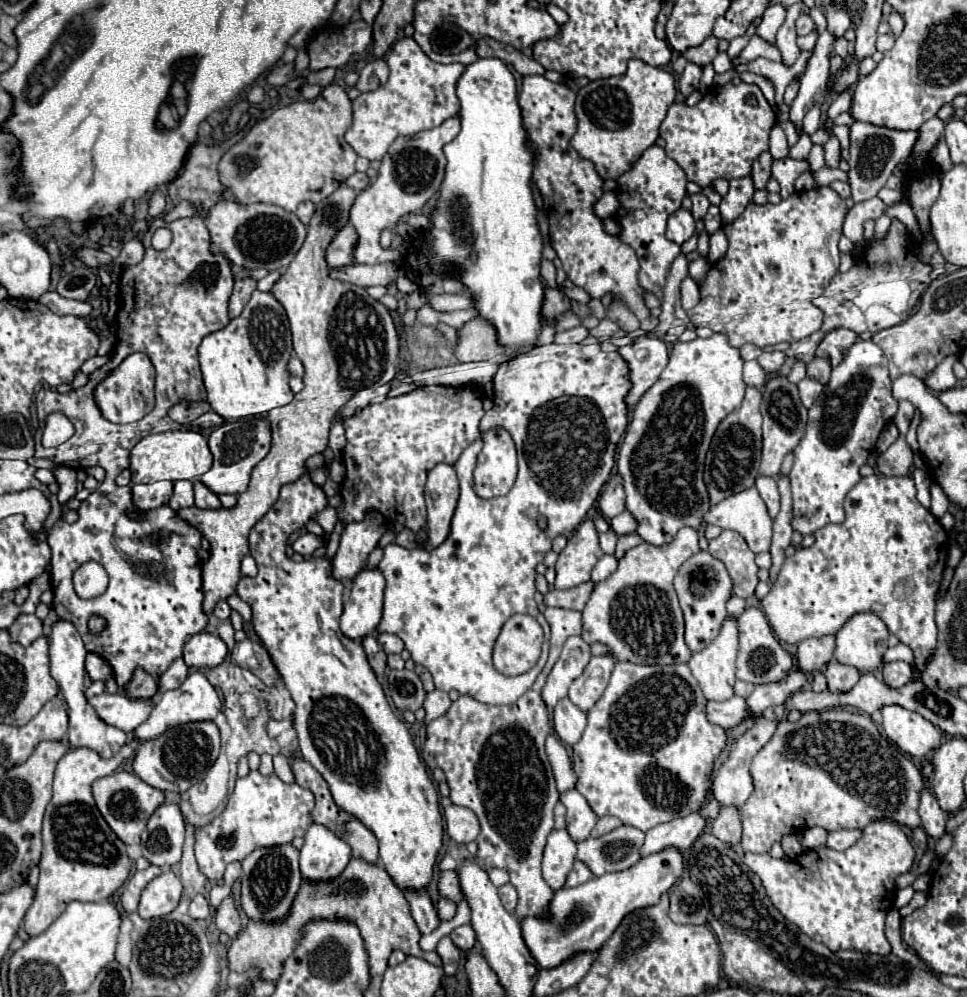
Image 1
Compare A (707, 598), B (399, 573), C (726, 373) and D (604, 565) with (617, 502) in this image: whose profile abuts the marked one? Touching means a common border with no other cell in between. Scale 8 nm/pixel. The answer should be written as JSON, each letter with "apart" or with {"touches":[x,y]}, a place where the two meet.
{"A":"apart","B":{"touches":[604,484]},"C":{"touches":[623,487]},"D":"apart"}

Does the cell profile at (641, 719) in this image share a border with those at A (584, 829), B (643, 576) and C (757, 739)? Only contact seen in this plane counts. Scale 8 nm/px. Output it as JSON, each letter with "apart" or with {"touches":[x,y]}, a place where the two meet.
{"A":{"touches":[587,802]},"B":{"touches":[649,665]},"C":{"touches":[712,790]}}

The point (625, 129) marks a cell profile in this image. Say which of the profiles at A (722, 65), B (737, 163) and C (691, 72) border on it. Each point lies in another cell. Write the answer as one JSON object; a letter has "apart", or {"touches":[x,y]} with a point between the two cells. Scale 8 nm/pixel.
{"A":"apart","B":{"touches":[664,117]},"C":{"touches":[677,86]}}

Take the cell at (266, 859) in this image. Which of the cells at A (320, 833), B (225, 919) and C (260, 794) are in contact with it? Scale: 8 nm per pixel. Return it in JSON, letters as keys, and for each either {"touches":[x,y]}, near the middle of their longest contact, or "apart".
{"A":{"touches":[298,865]},"B":{"touches":[238,904]},"C":{"touches":[266,847]}}

